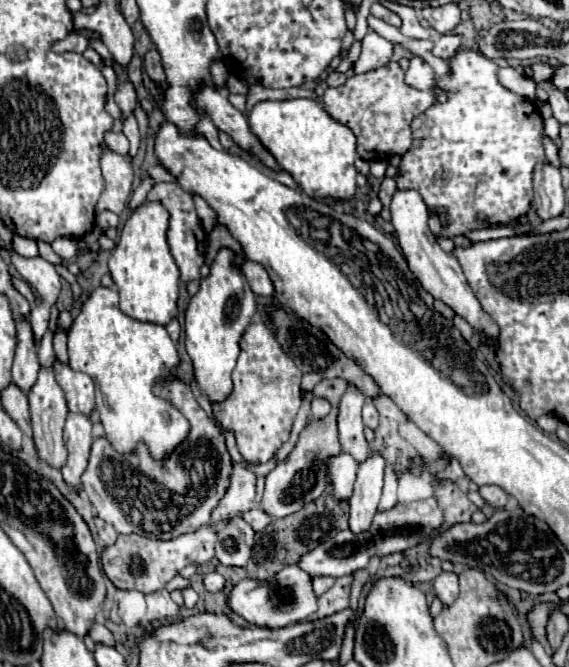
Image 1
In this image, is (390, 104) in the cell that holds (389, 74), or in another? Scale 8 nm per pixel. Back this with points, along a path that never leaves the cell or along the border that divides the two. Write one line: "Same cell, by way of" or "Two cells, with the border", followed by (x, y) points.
Same cell, by way of (392, 90)

